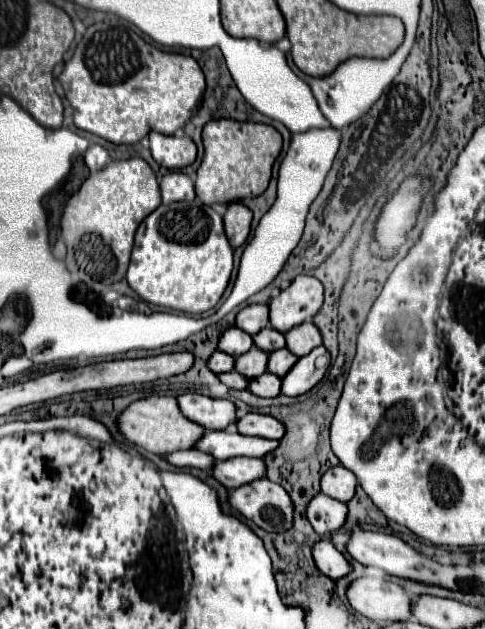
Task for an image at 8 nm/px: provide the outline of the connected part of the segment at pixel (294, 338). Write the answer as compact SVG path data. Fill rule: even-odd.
M305 321L297 327L293 327L291 331L285 333L285 341L287 341L287 349L295 355L295 357L303 357L307 353L311 353L311 349L319 347L321 341L321 333L319 329L313 325L313 321Z

